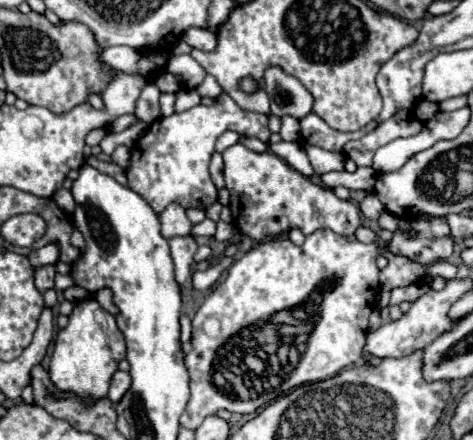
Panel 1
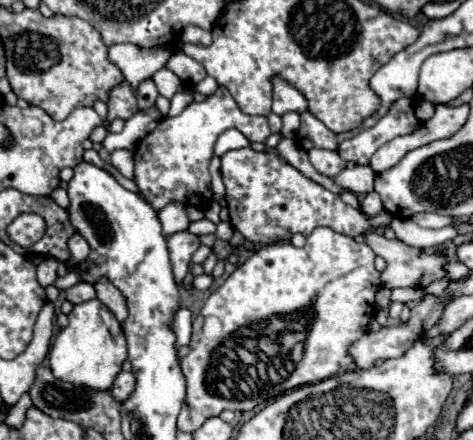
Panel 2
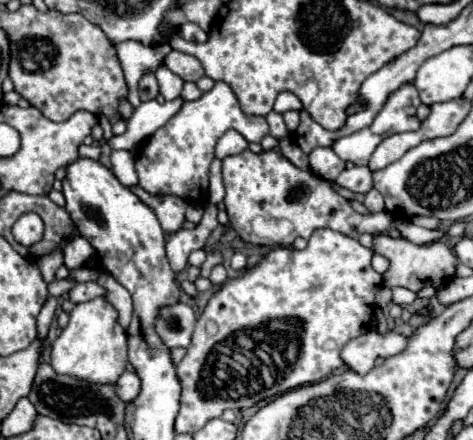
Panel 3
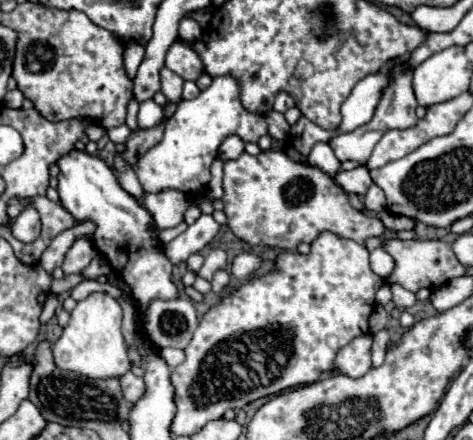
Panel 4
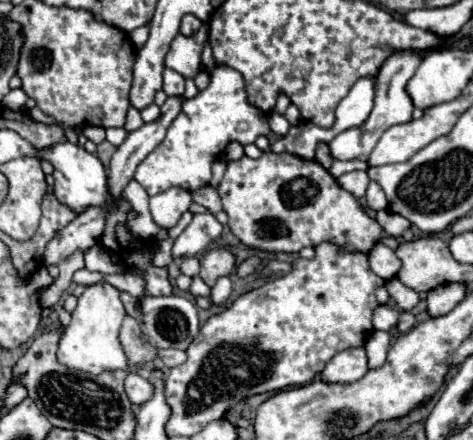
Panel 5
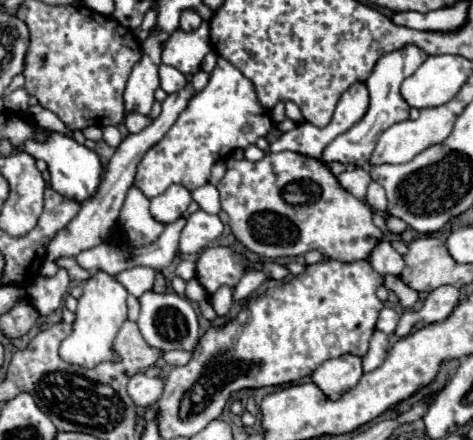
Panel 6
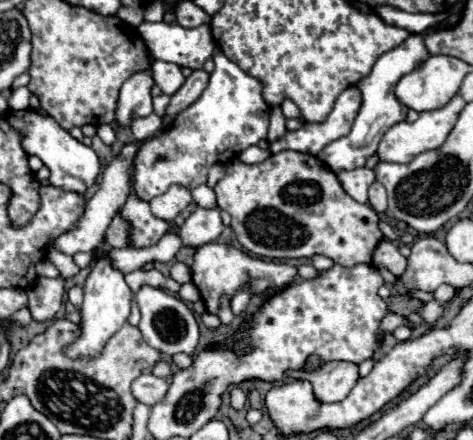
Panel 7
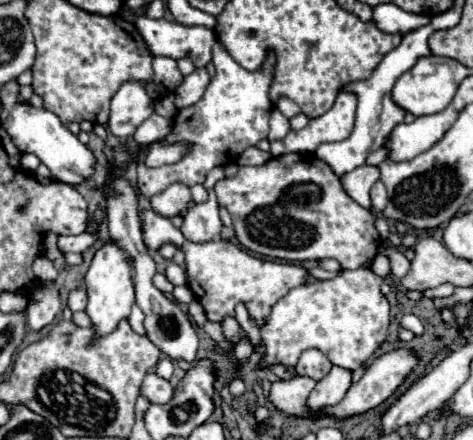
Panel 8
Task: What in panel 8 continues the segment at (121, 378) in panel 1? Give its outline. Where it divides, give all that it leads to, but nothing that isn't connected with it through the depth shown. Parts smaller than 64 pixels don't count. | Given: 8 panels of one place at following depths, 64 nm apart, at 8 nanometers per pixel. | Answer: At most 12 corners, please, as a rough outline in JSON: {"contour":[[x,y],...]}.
{"contour":[[154,372],[144,376],[140,396],[166,404],[174,394],[168,380]]}

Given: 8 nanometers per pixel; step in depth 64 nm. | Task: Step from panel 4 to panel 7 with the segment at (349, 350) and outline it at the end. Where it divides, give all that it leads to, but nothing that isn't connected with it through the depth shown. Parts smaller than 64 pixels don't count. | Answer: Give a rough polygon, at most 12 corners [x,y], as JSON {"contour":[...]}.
{"contour":[[324,362],[308,380],[320,402],[340,402],[358,382],[358,364]]}

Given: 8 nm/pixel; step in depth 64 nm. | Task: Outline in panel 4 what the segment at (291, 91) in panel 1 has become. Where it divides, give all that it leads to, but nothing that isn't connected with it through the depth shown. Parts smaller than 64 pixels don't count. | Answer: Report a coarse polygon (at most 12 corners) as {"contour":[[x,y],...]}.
{"contour":[[280,92],[274,110],[286,112],[296,106],[294,98]]}

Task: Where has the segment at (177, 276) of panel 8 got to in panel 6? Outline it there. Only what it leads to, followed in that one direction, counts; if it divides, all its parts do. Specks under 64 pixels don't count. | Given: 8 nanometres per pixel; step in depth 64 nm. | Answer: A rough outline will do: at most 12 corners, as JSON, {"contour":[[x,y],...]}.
{"contour":[[182,260],[176,276],[192,280],[196,276],[196,262]]}

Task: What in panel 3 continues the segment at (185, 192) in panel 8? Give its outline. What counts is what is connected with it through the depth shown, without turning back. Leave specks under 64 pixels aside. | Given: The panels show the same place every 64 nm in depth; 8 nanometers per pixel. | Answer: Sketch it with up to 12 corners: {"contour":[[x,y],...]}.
{"contour":[[130,188],[158,216],[166,234],[186,222],[186,202],[178,196],[150,196]]}

